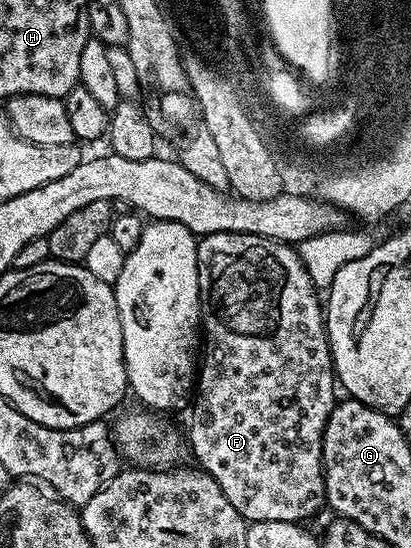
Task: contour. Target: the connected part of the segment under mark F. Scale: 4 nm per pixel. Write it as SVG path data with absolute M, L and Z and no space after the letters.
M218 231L212 235L204 235L198 240L199 248L197 249L197 269L199 270L199 313L201 316L201 362L197 367L197 386L193 391L193 406L191 411L191 439L189 435L189 451L196 459L198 466L206 471L208 475L213 477L213 481L217 481L217 485L221 485L221 493L225 493L225 497L229 497L229 505L233 505L233 509L237 509L237 513L241 513L241 517L247 520L248 524L260 523L261 521L285 521L286 523L302 524L303 519L311 519L319 510L324 510L327 494L325 493L325 481L323 480L323 430L327 424L329 413L335 408L337 402L337 380L335 378L335 368L331 366L331 347L327 343L327 329L325 326L325 307L317 296L317 289L313 285L313 281L309 277L309 273L305 269L303 259L299 255L298 250L290 243L279 243L275 239L266 239L260 235L246 235L245 233L237 233L236 231Z

